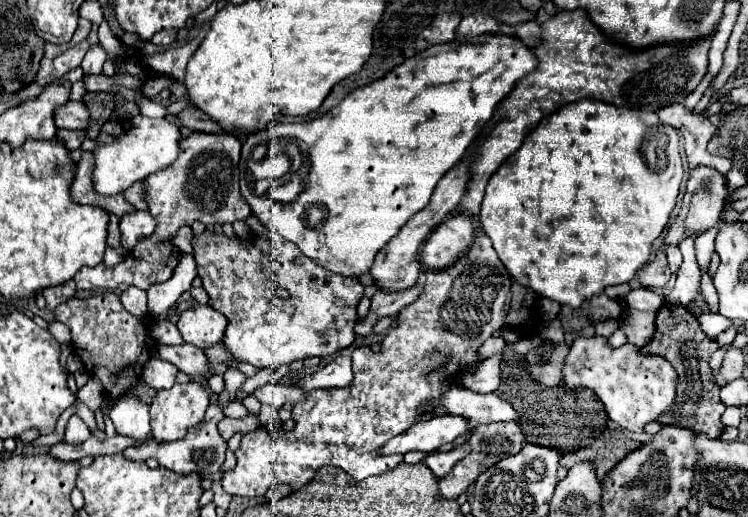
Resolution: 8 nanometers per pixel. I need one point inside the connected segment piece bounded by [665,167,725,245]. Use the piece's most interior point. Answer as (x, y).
(705, 193)

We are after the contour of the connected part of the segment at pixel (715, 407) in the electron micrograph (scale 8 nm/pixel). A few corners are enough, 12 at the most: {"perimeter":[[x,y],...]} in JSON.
{"perimeter":[[663,303],[645,355],[679,373],[659,423],[717,439],[725,405],[709,357],[719,349],[683,305]]}

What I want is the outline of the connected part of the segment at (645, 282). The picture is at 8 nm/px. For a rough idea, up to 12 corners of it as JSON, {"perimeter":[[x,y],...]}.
{"perimeter":[[663,251],[639,273],[643,287],[665,287],[671,269]]}

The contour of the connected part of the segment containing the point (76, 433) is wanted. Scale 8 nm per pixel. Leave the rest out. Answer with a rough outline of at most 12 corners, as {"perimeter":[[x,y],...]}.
{"perimeter":[[77,415],[65,427],[65,443],[83,443],[91,437]]}

